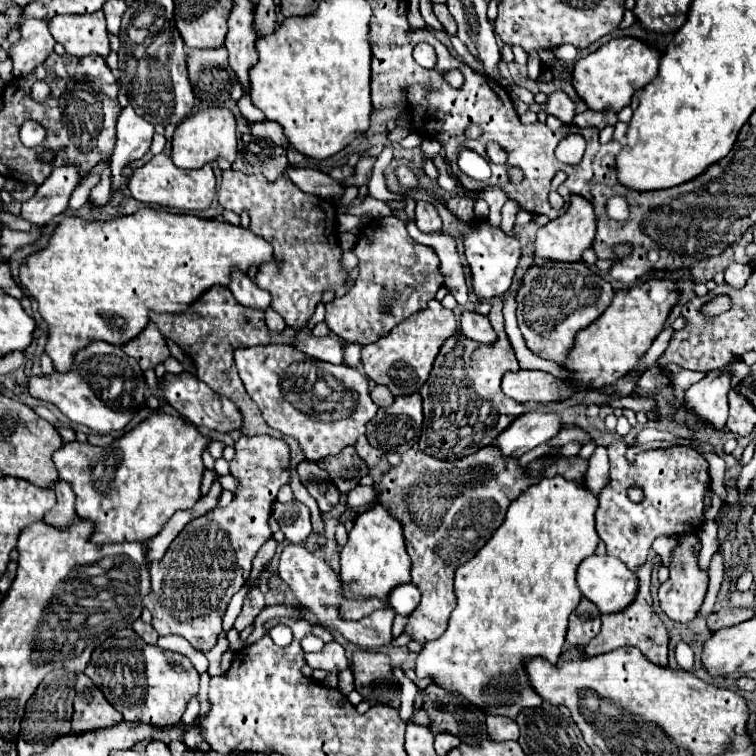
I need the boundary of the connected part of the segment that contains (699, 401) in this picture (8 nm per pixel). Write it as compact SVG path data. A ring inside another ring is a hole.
M731 363L717 371L707 371L707 375L685 393L685 405L701 419L713 423L715 429L721 429L727 421L727 393L733 387L729 365Z

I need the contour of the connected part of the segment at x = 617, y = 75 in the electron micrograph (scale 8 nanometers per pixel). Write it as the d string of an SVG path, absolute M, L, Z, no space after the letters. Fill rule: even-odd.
M617 37L575 63L573 87L577 95L589 105L589 109L619 113L625 105L629 105L635 91L643 89L649 81L655 79L659 71L659 61L661 51L649 47L641 39Z

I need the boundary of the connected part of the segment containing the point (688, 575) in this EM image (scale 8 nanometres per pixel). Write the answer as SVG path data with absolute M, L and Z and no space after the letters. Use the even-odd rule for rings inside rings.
M687 535L687 537L679 539L679 545L675 547L675 553L673 553L673 559L669 565L669 579L667 579L667 583L663 583L659 587L661 609L665 611L667 617L671 617L673 621L679 621L679 623L689 623L691 619L695 619L695 615L703 603L705 591L707 591L707 581L709 581L707 573L697 569L697 557L691 551L695 541L697 541L697 535Z

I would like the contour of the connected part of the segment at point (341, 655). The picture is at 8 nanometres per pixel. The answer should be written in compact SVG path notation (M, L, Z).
M337 641L325 643L325 647L317 653L305 653L305 659L307 659L307 665L311 665L313 669L329 671L329 675L327 675L329 679L335 679L337 671L349 667L349 661L345 657L345 649Z

